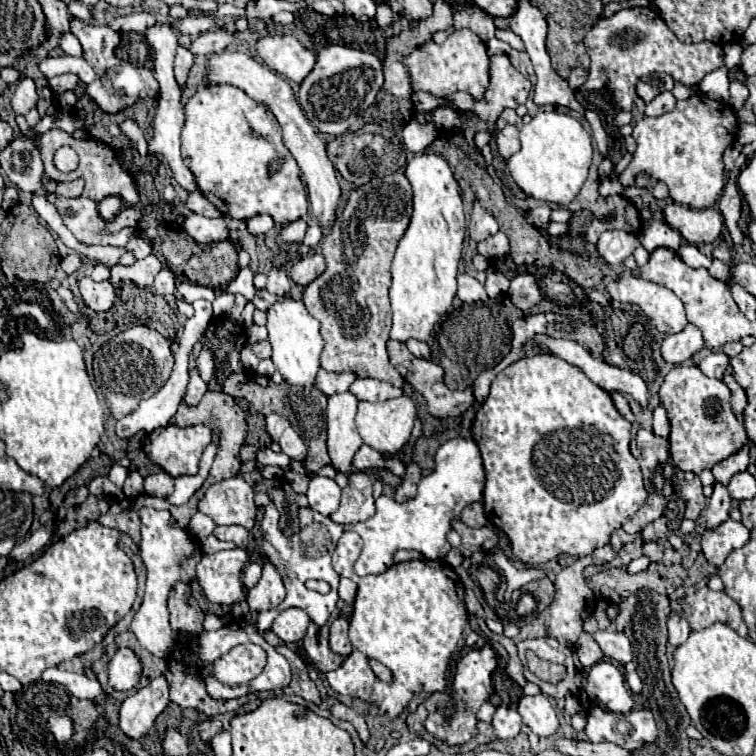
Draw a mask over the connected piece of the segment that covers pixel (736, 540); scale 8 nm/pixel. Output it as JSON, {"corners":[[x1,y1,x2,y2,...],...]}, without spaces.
{"corners":[[727,520,713,532,705,532,701,538,703,554,713,566,721,566,731,550,741,548,747,542,749,542,749,530,737,520]]}

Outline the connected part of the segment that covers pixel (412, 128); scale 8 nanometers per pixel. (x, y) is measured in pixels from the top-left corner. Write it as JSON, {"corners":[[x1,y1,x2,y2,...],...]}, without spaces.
{"corners":[[415,120,405,124,401,134,403,144,411,152,425,152,427,146,435,140,435,136,437,136,437,128,433,124,419,124]]}

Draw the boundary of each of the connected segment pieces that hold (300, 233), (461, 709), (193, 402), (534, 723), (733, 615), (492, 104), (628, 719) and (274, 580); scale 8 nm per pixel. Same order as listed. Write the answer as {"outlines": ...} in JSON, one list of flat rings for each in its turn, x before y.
{"outlines":[[[295,220,295,222,287,224,285,228,281,228,281,232,277,236,277,244,299,244,305,236,305,230,307,230,307,222]],[[491,646,483,648,473,648,469,650,459,662,457,662,457,684,453,690,453,700,455,700,455,712,445,714,441,710,429,714,425,728,429,734,433,734,437,740,445,742,447,746,459,746,475,738,477,734,477,712,483,702,487,702,493,686,491,686,491,674,497,668,497,654]],[[193,368,191,374,189,374,189,384,187,384,185,398,183,398,185,404,187,404,187,406,197,406,205,392,207,392,207,384,201,380,201,376,197,374,197,370]],[[545,694,523,696,519,700,517,710,521,714,523,723,540,737,551,736,558,729,559,718]],[[699,586,695,592,689,592,669,604,671,614,679,612,687,618,691,630,703,630,715,622,723,622,733,628,739,636,747,636,747,626,741,618,741,608,725,592,715,592,707,586]],[[499,54,499,56,491,56,491,86,485,92,485,100,478,102,465,92,457,92,445,100,445,106,451,104,455,110,472,111,482,120,495,122,505,108,517,108,519,104,525,104,529,90,531,90,531,82,525,76,521,76,519,70,513,68,513,64,509,62,509,58,505,54]],[[595,706,589,712,585,734,591,742,613,742,613,744,633,752,645,744,651,744,657,738,657,726,655,726,655,718,653,718,651,710,629,710,627,714,615,714,615,712,609,712,607,708]],[[269,562,263,564,263,576,259,582,247,590,247,604,255,612,265,612,271,608,277,608,285,598,285,586,281,584,281,576,273,572,273,566]]]}

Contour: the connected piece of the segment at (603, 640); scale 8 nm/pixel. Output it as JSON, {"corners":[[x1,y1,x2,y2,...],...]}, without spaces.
{"corners":[[599,632,597,634,597,642,605,654,605,658,615,660,619,664,625,664,631,660,631,644,627,640,627,636,623,636,621,632]]}

